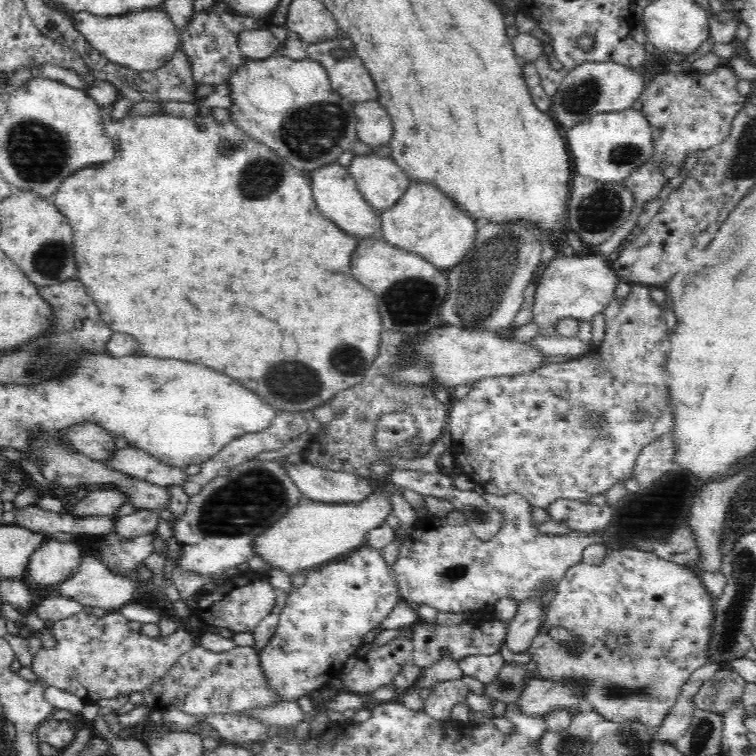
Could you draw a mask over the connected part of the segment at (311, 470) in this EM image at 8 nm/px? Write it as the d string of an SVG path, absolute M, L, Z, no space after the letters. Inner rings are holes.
M303 461L285 462L288 475L303 500L324 504L360 504L374 494L369 479L341 469L310 466Z

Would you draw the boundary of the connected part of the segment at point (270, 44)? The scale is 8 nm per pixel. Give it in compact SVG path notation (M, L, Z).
M244 29L237 35L237 45L246 58L260 60L276 54L281 49L278 38L266 29Z

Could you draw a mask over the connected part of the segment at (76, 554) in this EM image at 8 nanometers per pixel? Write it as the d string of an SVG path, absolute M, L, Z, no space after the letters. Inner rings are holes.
M46 537L30 555L27 574L43 586L64 580L80 564L82 554L73 541L59 541Z

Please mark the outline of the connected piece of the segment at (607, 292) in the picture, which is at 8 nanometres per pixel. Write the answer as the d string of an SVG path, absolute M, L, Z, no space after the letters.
M601 254L585 257L564 257L557 255L543 270L543 275L534 292L531 324L535 324L540 337L554 337L556 324L562 318L574 318L582 322L592 322L592 316L602 313L612 301L616 301L614 290L620 279L615 276L607 258Z

